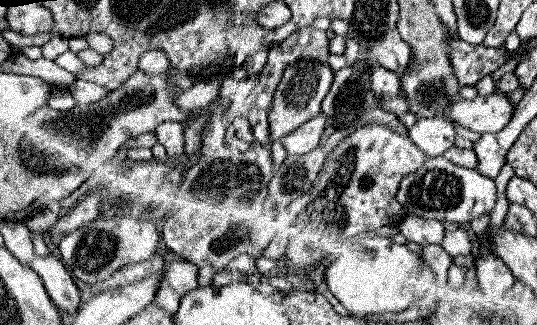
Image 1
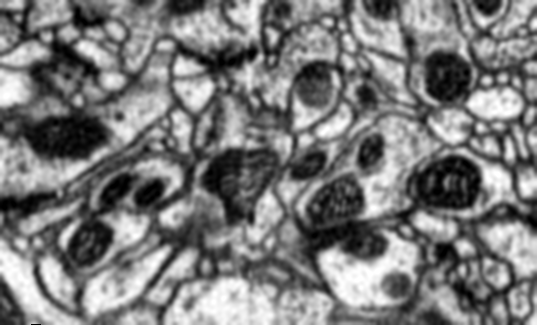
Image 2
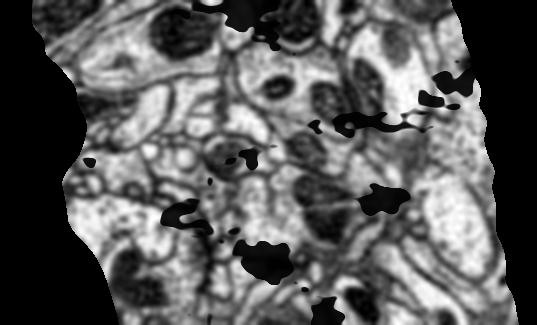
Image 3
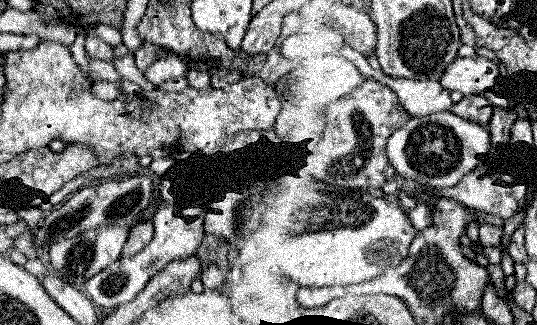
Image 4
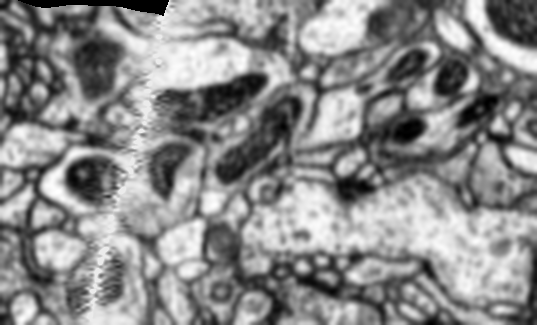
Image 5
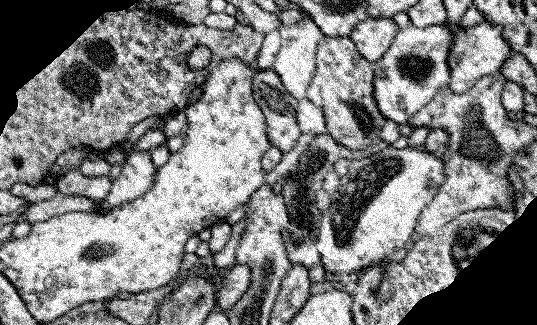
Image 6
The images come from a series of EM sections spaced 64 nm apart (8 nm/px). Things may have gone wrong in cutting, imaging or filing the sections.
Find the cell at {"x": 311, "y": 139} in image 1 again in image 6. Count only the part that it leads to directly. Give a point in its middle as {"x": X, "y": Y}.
{"x": 295, "y": 65}

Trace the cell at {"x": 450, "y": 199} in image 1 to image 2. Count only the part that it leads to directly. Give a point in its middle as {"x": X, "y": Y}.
{"x": 454, "y": 182}

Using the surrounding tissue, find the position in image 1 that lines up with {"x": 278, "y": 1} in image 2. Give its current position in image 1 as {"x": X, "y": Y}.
{"x": 274, "y": 6}

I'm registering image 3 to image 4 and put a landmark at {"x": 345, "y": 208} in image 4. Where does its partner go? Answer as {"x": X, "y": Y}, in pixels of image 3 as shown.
{"x": 362, "y": 94}

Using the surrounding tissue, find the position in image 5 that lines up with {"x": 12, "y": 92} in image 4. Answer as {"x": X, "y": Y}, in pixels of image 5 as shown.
{"x": 512, "y": 264}

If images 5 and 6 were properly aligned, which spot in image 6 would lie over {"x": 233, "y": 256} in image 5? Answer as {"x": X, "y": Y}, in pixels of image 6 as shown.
{"x": 246, "y": 88}

